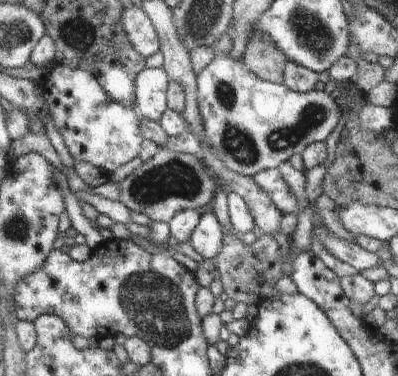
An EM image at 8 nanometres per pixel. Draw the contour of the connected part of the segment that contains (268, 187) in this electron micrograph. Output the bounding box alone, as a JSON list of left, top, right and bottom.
[253,168,299,215]

